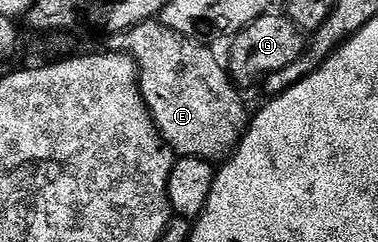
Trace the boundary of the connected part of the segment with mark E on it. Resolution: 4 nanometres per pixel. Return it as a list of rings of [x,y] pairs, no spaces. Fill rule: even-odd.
[[[158,19],[143,21],[124,33],[115,34],[111,41],[113,50],[123,51],[135,61],[142,99],[154,119],[156,130],[172,148],[173,154],[220,163],[236,152],[241,139],[244,138],[244,132],[248,129],[250,109],[248,113],[243,99],[240,98],[241,90],[232,80],[225,62],[221,58],[219,61],[204,46],[207,44],[182,35],[178,31],[170,31],[170,27],[166,27]]]

